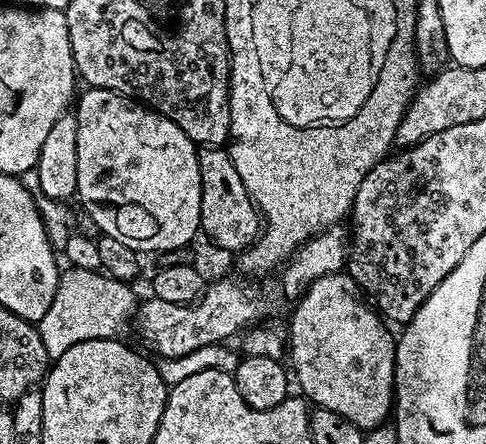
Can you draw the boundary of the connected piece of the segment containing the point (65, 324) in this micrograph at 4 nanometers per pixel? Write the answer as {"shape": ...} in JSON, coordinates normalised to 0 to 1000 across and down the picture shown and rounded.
{"shape":[[[134,606],[123,619],[111,685],[103,685],[103,703],[95,703],[95,712],[78,727],[101,809],[123,806],[128,793],[177,766],[245,764],[255,757],[247,752],[267,743],[267,727],[284,696],[284,669],[272,649],[265,637],[226,626],[212,613]]]}

